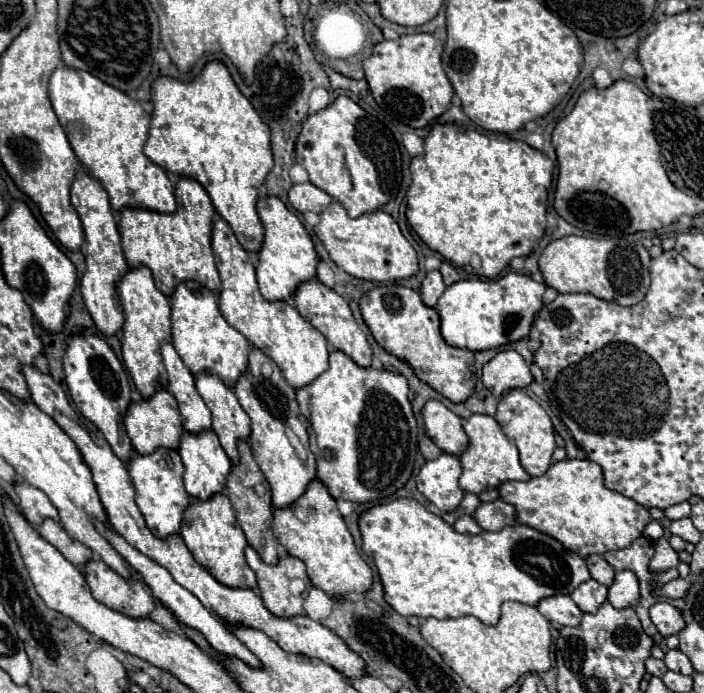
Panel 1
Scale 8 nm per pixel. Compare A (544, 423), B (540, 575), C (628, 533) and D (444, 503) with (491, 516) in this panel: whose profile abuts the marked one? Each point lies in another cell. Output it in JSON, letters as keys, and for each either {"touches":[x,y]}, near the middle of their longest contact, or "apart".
{"A":"apart","B":{"touches":[499,530]},"C":{"touches":[512,505]},"D":"apart"}

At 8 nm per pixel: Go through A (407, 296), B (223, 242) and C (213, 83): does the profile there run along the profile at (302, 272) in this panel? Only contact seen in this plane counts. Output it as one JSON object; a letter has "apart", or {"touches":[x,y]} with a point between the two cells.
{"A":"apart","B":{"touches":[261,293]},"C":{"touches":[261,224]}}

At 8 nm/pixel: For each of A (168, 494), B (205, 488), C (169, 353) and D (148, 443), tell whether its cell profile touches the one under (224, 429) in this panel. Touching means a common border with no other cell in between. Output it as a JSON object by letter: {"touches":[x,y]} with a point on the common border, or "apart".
{"A":"apart","B":{"touches":[222,446]},"C":{"touches":[203,401]},"D":"apart"}

